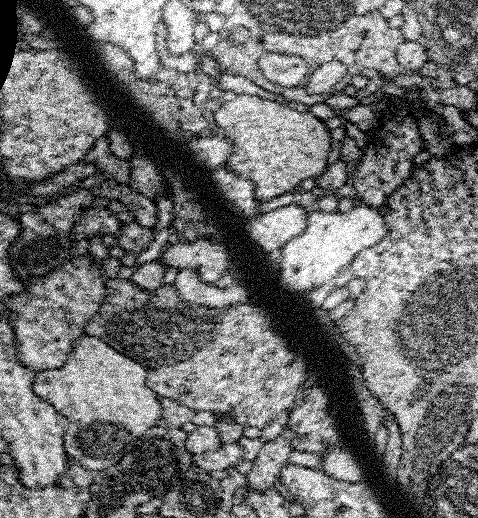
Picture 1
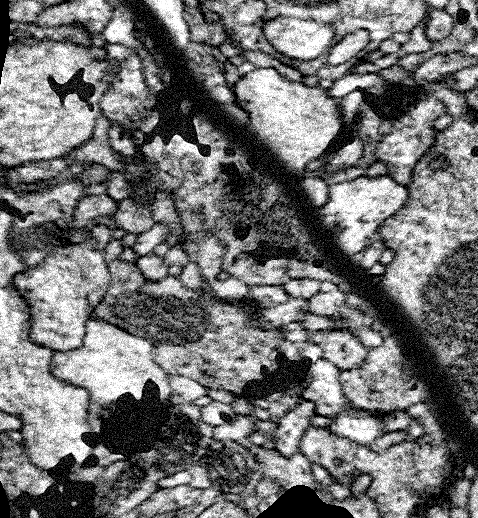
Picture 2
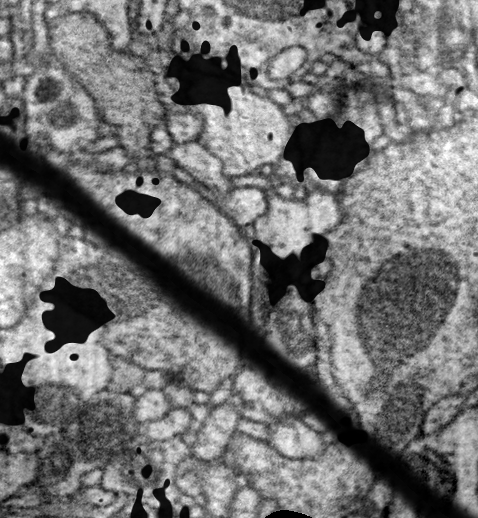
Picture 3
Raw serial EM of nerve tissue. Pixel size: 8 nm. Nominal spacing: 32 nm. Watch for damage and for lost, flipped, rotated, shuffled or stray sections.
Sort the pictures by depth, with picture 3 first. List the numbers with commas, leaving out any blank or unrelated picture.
3, 1, 2

